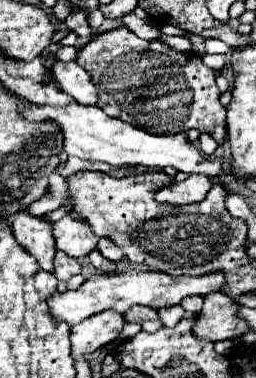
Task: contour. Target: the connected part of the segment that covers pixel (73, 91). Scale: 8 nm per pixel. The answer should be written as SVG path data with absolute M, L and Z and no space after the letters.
M53 61L51 73L55 81L61 85L63 91L67 91L77 103L81 105L95 105L97 103L97 89L93 87L89 73L79 67L75 61Z

